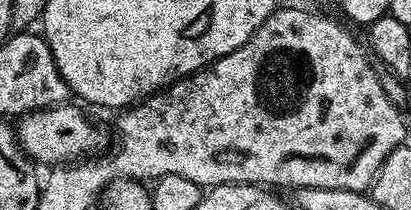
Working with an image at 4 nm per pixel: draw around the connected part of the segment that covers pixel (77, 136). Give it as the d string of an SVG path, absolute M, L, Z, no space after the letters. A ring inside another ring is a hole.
M64 103L51 109L38 109L32 113L24 113L17 121L19 145L32 161L40 166L58 167L68 163L78 162L88 155L98 154L106 150L109 137L103 134L99 125L94 125L81 110L78 104ZM99 149L99 150L98 150ZM43 164L43 165L42 165Z

